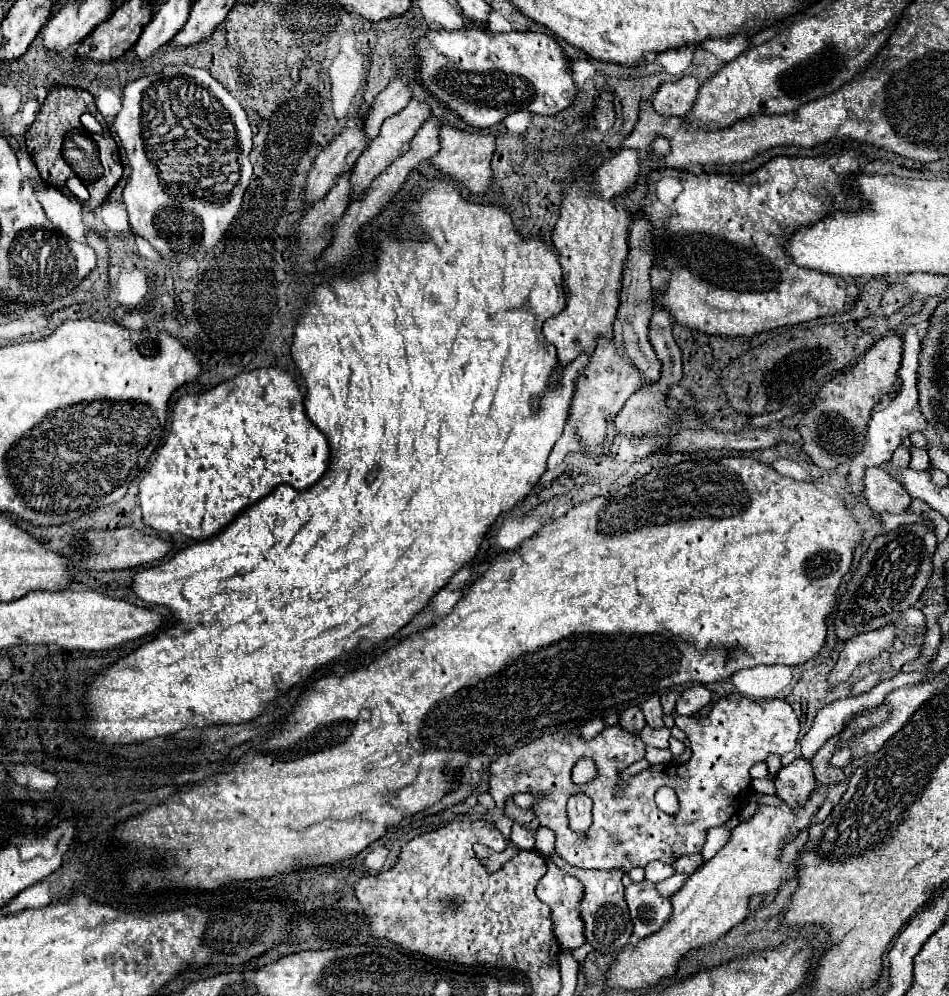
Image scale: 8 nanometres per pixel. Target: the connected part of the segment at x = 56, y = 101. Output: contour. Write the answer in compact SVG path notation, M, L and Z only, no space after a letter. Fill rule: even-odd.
M53 88L47 96L47 100L43 102L41 112L37 114L37 120L33 122L33 126L27 130L25 140L27 140L27 150L39 170L39 176L45 184L61 188L65 178L69 176L77 176L81 182L89 172L97 172L99 170L99 154L97 158L93 158L93 164L83 164L83 148L77 144L75 136L79 132L83 132L81 120L79 116L87 112L85 100L81 98L81 90L75 88ZM53 176L63 176L63 180L57 180Z

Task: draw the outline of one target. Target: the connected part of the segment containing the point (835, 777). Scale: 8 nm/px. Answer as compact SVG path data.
M835 736L827 740L827 744L813 756L811 764L813 764L813 770L815 770L815 780L821 782L821 784L839 784L845 780L845 774L841 768L833 768L829 764L829 758L833 754L833 748L835 748L837 740Z

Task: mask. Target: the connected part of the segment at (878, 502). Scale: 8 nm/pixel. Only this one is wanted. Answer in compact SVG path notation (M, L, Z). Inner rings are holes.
M879 466L865 470L863 486L865 486L863 494L867 498L867 504L879 514L881 512L899 514L909 508L911 496L905 492L905 488L893 476L889 476Z

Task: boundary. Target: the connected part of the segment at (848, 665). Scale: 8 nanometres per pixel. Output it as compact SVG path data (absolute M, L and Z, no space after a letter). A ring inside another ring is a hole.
M889 624L881 630L859 634L855 638L849 638L841 650L841 658L837 660L835 668L829 674L829 684L839 686L849 680L851 672L859 666L859 662L877 658L883 650L889 650L895 638L895 624Z

